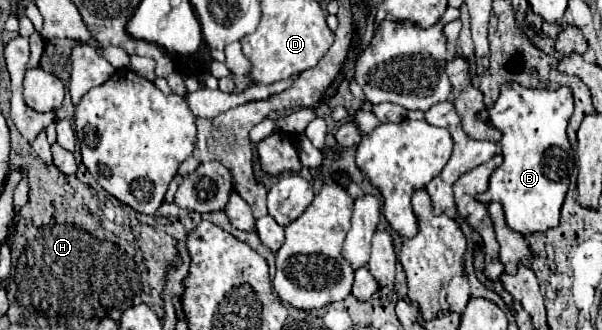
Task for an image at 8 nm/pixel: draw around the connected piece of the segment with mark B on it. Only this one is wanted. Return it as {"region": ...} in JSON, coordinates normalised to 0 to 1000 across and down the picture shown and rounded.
{"region":[[[846,248],[832,261],[832,291],[822,321],[809,339],[809,370],[832,394],[832,442],[836,442],[836,497],[816,527],[812,576],[796,588],[792,606],[802,618],[829,612],[839,642],[839,679],[862,709],[889,709],[905,703],[912,691],[929,685],[929,642],[935,600],[945,570],[945,521],[952,521],[955,479],[952,448],[942,418],[942,376],[952,345],[952,291],[942,261],[929,273],[879,273],[859,248]]]}

